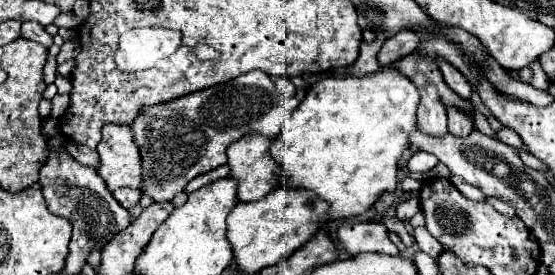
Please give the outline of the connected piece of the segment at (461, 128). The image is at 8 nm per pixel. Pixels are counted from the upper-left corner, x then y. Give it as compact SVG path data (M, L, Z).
M447 110L449 132L455 136L467 136L473 130L473 118L467 118L463 110Z

